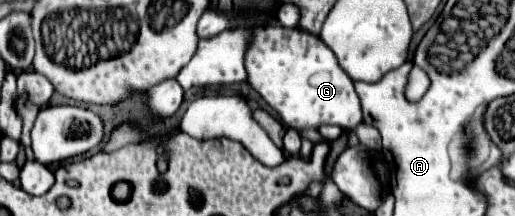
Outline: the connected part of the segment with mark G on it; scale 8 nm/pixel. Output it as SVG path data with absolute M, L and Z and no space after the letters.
M268 24L256 26L252 42L246 52L246 70L252 88L272 106L272 110L278 112L280 120L288 128L302 130L302 128L318 128L322 124L336 124L342 126L344 130L354 130L362 122L360 100L356 96L352 80L338 66L332 50L314 34L300 32L294 28L274 28Z

